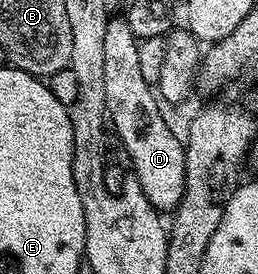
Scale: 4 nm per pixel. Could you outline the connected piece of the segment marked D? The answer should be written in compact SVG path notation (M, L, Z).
M125 17L107 19L104 32L104 96L107 115L111 127L115 128L120 142L130 158L133 177L144 189L144 194L159 212L172 212L183 198L184 180L186 179L186 151L183 141L174 136L160 108L160 102L151 86L141 75L139 39L128 27Z

